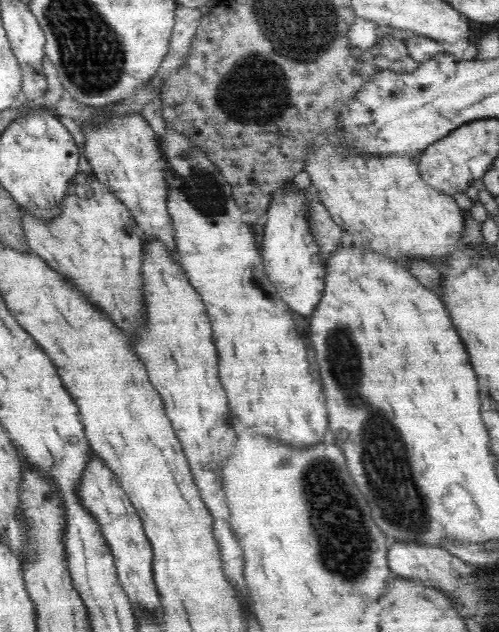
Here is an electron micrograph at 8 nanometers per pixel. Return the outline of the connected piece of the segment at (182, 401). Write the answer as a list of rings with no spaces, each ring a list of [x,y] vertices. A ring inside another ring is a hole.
[[[147,241],[144,245],[147,256],[145,257],[145,262],[143,262],[143,273],[145,273],[145,299],[147,299],[147,307],[149,307],[149,320],[147,320],[147,328],[149,329],[147,332],[143,332],[143,334],[139,336],[138,342],[141,342],[141,344],[135,346],[134,352],[143,357],[142,362],[145,363],[150,381],[153,383],[153,386],[157,389],[157,392],[161,396],[164,409],[166,410],[166,415],[170,418],[177,438],[182,444],[182,449],[184,450],[185,456],[188,458],[188,463],[191,467],[191,472],[193,473],[201,498],[205,501],[209,512],[212,514],[213,534],[216,542],[218,543],[220,559],[227,582],[231,587],[235,589],[236,597],[238,598],[239,603],[242,605],[243,614],[245,614],[245,612],[251,612],[251,614],[255,616],[255,612],[253,612],[253,609],[255,609],[255,600],[252,597],[252,593],[250,592],[249,587],[247,587],[247,581],[245,578],[245,548],[243,548],[242,542],[239,541],[239,537],[237,536],[237,533],[235,533],[233,525],[231,525],[233,515],[231,515],[231,507],[229,507],[229,501],[227,501],[225,483],[223,483],[223,480],[225,480],[225,464],[227,464],[227,460],[233,456],[233,452],[231,452],[231,450],[235,450],[235,446],[237,446],[237,442],[239,442],[239,432],[237,432],[237,418],[235,418],[233,414],[227,414],[227,412],[229,412],[229,402],[227,402],[225,390],[223,390],[223,386],[221,386],[221,382],[219,382],[219,353],[215,344],[215,340],[213,340],[213,327],[211,324],[211,319],[209,319],[205,303],[201,302],[199,293],[196,290],[193,290],[194,286],[188,280],[185,271],[181,269],[182,266],[180,266],[178,262],[175,262],[175,260],[171,259],[171,256],[169,256],[169,253],[167,253],[167,250],[164,250],[164,248],[158,244],[158,241]]]

